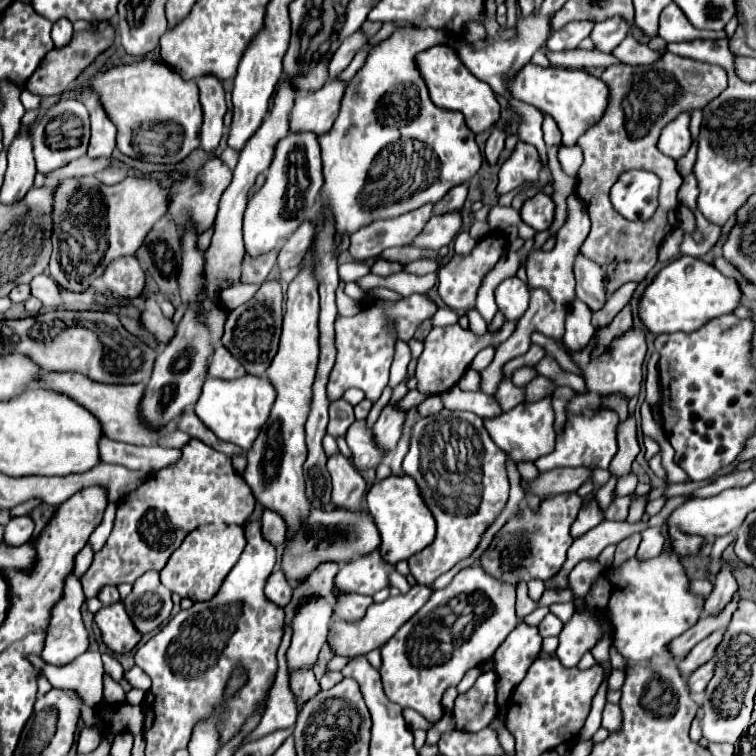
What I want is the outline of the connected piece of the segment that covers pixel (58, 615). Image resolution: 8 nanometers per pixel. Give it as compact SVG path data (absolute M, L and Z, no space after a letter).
M74 574L68 578L66 590L64 598L52 610L48 638L42 650L42 660L46 664L64 666L90 648L90 638L80 616L80 606L84 602L84 594L80 592L82 584Z

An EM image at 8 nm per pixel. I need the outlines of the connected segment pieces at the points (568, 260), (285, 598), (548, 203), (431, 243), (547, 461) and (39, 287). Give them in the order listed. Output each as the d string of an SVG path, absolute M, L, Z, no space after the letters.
M578 194L568 196L568 218L556 236L556 246L550 252L536 250L526 262L528 286L530 288L553 288L554 301L568 306L574 300L574 256L580 250L582 242L590 234L590 218L584 206L584 200Z
M276 570L276 572L270 574L268 586L266 586L266 596L268 596L268 600L278 604L280 608L286 608L290 604L290 600L292 600L292 586L286 580L282 570Z
M538 192L536 196L528 198L520 210L522 220L534 228L536 232L544 232L550 228L552 218L554 218L554 202L548 194Z
M444 214L444 216L432 216L424 230L414 238L410 246L416 248L442 248L454 240L454 236L460 232L462 220L460 214Z
M604 410L604 414L584 416L584 414L572 414L566 422L566 430L562 436L556 438L554 452L540 456L536 460L536 466L540 472L558 468L558 466L592 466L592 468L608 468L614 454L616 454L616 424L618 414L612 414L610 410Z
M40 274L40 276L32 278L30 294L36 296L38 300L42 300L44 306L60 306L62 304L58 284L50 276L46 276L46 274Z

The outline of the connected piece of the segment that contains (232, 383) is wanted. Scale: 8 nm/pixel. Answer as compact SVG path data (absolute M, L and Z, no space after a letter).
M246 374L236 380L220 380L208 376L202 394L194 404L194 412L218 438L222 438L224 442L232 442L246 452L252 448L258 432L268 420L274 402L276 402L276 388L266 376Z

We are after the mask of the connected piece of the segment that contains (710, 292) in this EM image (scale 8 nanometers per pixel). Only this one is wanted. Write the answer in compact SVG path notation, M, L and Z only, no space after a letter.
M678 256L664 270L660 270L660 274L646 288L638 314L652 334L692 332L718 316L734 314L740 300L742 290L734 278L726 278L718 268L704 260Z

